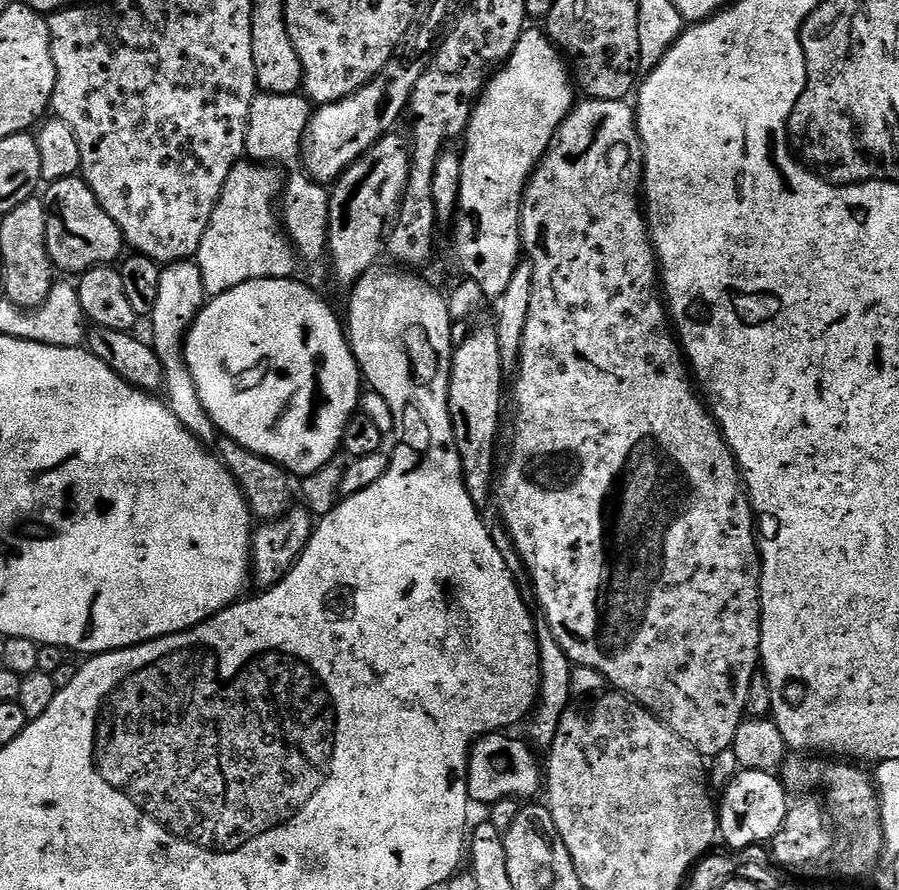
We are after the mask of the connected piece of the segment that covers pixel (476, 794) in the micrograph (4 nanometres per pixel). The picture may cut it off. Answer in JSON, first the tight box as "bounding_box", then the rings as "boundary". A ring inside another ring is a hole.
{"bounding_box":[468,731,546,806],"boundary":[[[503,731],[489,732],[473,743],[468,753],[468,799],[473,805],[491,806],[503,800],[531,801],[541,795],[546,776],[542,764],[520,740]]]}

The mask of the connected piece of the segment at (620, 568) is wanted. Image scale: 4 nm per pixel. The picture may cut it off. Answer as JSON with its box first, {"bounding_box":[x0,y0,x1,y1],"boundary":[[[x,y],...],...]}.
{"bounding_box":[494,99,760,758],"boundary":[[[581,99],[573,107],[572,113],[561,122],[556,132],[556,139],[551,148],[539,164],[535,172],[528,179],[528,187],[524,189],[524,198],[520,205],[520,238],[523,251],[527,259],[534,266],[534,295],[530,297],[530,314],[526,322],[526,334],[522,334],[522,350],[520,351],[520,363],[515,373],[516,385],[510,388],[510,404],[516,407],[516,417],[512,424],[512,453],[508,461],[503,461],[502,471],[498,476],[498,483],[494,488],[494,504],[500,507],[500,516],[503,527],[507,528],[514,546],[518,550],[520,560],[524,564],[524,571],[528,574],[530,588],[536,591],[536,600],[540,608],[545,612],[542,616],[543,623],[550,626],[558,646],[567,654],[573,665],[598,670],[605,681],[615,691],[631,696],[636,703],[642,705],[647,712],[652,712],[678,738],[682,738],[694,750],[705,758],[711,758],[731,749],[734,742],[734,734],[738,726],[746,718],[746,694],[750,694],[750,682],[758,674],[760,663],[760,550],[758,547],[758,524],[754,519],[752,502],[748,498],[747,491],[742,490],[742,477],[740,468],[736,465],[734,454],[724,436],[720,432],[720,426],[712,417],[711,411],[702,403],[697,389],[694,387],[693,377],[690,375],[688,361],[680,347],[680,341],[670,323],[670,317],[665,301],[662,299],[661,289],[658,287],[658,261],[656,251],[652,249],[652,236],[648,233],[648,221],[645,209],[642,207],[642,185],[644,183],[644,147],[640,141],[640,135],[636,129],[636,114],[633,105],[628,100],[590,100]]]}

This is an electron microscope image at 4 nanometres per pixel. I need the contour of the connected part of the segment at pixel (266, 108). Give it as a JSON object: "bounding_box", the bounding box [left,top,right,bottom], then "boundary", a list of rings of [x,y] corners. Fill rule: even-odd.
{"bounding_box":[244,91,313,166],"boundary":[[[261,91],[250,106],[244,151],[253,161],[267,162],[272,166],[292,164],[301,159],[304,136],[313,116],[313,105],[307,96],[291,92],[274,94]]]}

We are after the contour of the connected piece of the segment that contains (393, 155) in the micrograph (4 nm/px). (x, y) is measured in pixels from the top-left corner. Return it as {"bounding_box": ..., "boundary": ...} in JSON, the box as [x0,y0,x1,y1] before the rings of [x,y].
{"bounding_box":[327,134,413,286],"boundary":[[[389,134],[382,137],[372,148],[366,150],[362,153],[357,160],[349,166],[348,169],[340,176],[331,189],[328,205],[330,206],[330,218],[328,219],[328,250],[327,255],[332,256],[332,268],[336,271],[336,280],[340,284],[348,284],[347,286],[355,286],[359,280],[361,280],[367,273],[372,269],[377,267],[378,261],[376,260],[386,248],[386,241],[389,236],[392,235],[392,229],[396,227],[400,219],[400,208],[404,204],[404,191],[408,188],[408,178],[412,175],[412,162],[413,157],[410,155],[410,144],[403,140],[402,137],[396,136],[397,134]]]}

